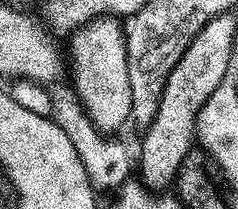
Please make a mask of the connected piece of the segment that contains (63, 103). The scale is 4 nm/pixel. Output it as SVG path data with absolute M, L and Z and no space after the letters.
M56 82L52 88L52 112L50 119L70 138L70 143L74 146L74 151L78 153L78 158L82 158L82 166L86 166L86 174L90 178L93 189L112 188L119 189L125 180L129 179L134 172L134 160L128 157L128 152L116 141L116 138L105 138L105 135L96 129L91 119L86 114L86 110L80 105L80 100L76 96L76 89L67 83Z

